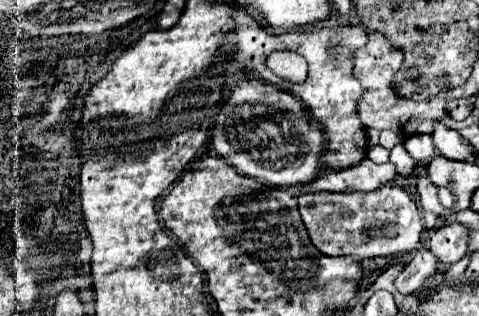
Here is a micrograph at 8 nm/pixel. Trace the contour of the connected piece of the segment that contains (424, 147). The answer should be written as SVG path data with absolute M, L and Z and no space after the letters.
M422 134L422 136L414 136L414 138L406 138L404 140L404 148L406 152L420 164L420 162L426 162L430 158L436 156L436 148L432 144L432 138L428 134Z

